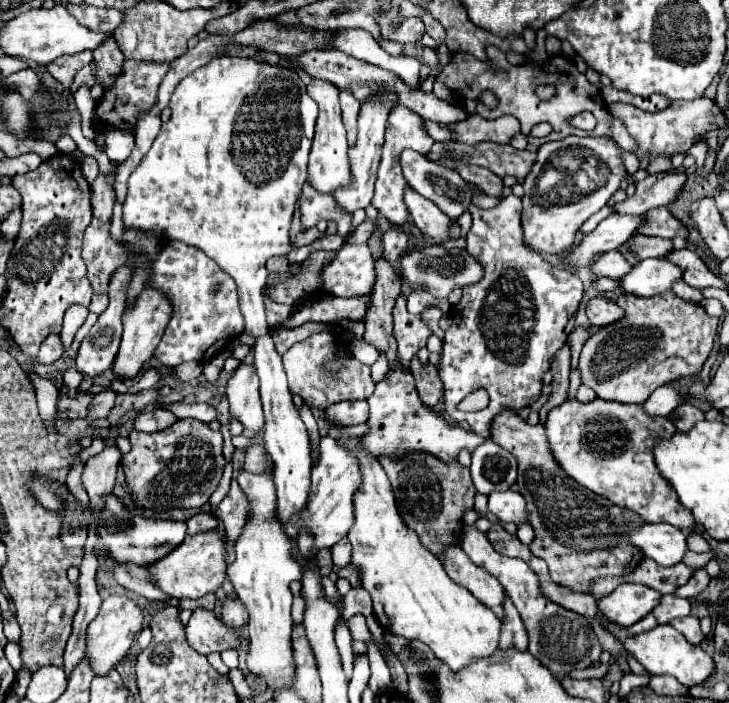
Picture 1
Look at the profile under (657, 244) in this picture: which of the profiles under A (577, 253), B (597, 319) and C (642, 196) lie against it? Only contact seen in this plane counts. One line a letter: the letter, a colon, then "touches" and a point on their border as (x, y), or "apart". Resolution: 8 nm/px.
A: touches (632, 237)
B: apart
C: apart

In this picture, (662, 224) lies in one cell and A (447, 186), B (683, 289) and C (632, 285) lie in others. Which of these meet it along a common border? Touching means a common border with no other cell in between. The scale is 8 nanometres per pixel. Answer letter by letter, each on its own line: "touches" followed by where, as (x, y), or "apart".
A: apart
B: apart
C: apart

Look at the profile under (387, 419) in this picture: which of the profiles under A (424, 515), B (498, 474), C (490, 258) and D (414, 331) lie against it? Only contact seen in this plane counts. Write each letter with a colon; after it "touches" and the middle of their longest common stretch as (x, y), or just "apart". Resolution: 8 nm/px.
A: touches (419, 452)
B: touches (477, 445)
C: touches (478, 434)
D: touches (403, 369)

